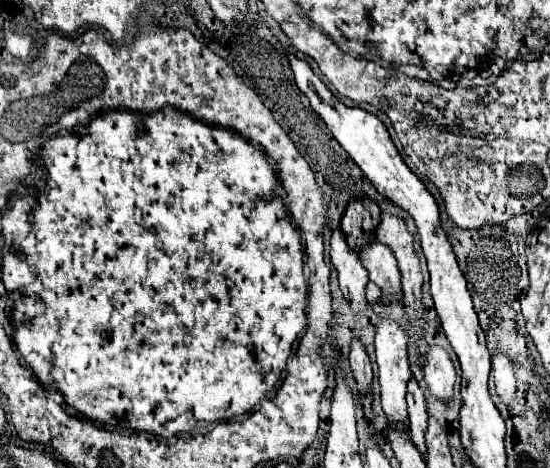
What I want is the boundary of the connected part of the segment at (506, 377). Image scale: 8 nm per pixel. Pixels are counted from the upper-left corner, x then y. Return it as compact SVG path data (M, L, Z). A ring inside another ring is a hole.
M503 353L493 355L493 379L499 399L505 405L511 405L515 399L515 373L513 373L513 365Z

